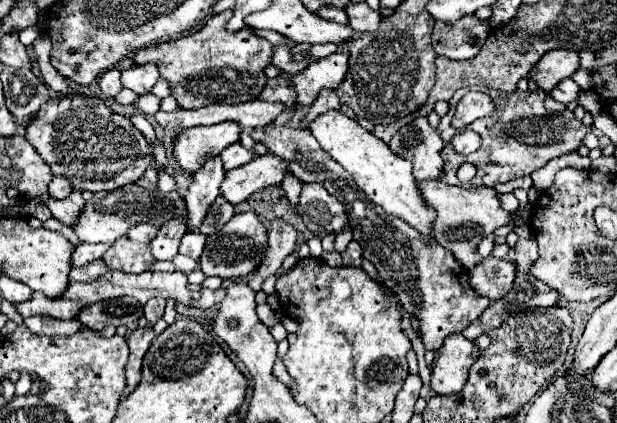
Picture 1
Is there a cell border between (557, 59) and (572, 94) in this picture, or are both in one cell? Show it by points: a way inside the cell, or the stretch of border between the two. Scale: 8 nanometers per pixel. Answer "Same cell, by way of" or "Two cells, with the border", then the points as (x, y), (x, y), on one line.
Two cells, with the border (547, 94), (550, 90), (553, 90), (560, 82), (563, 82), (566, 78), (572, 77)

